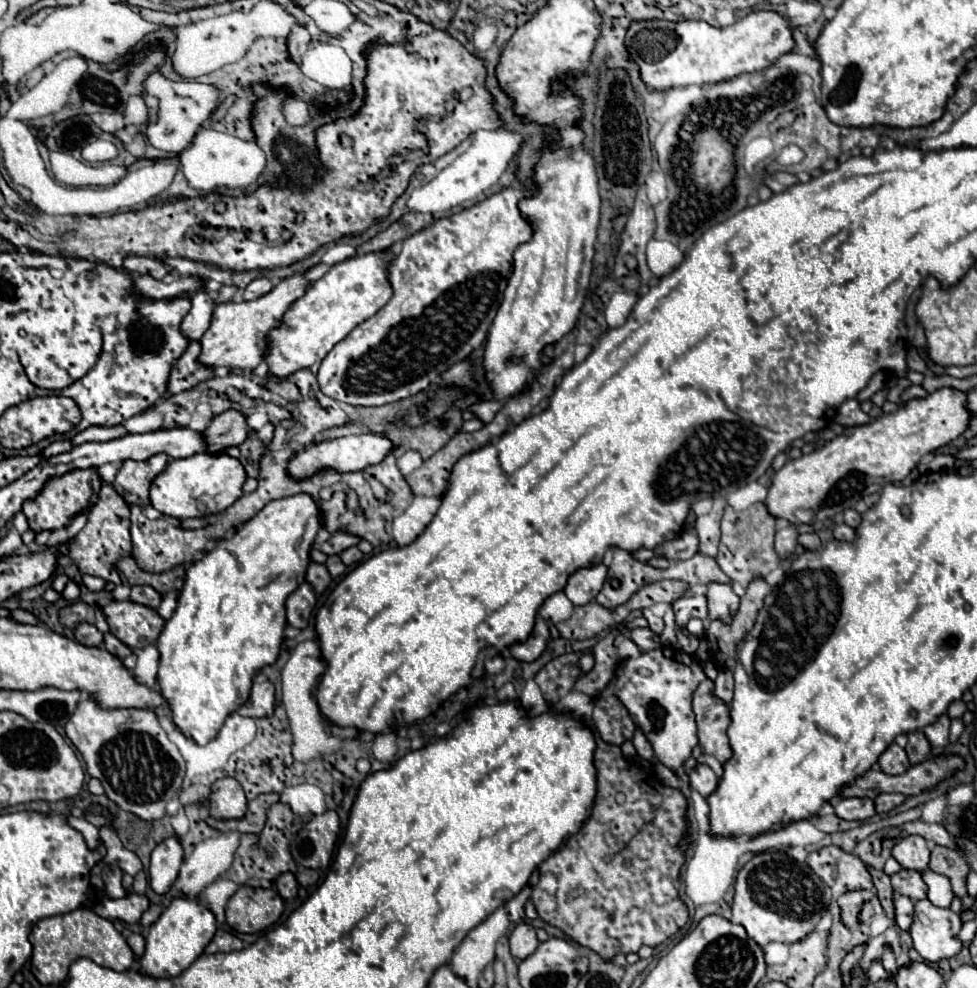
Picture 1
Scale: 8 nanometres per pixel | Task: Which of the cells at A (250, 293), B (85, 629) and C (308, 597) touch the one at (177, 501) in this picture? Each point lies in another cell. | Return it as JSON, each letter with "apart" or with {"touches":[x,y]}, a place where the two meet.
{"A":"apart","B":"apart","C":"apart"}

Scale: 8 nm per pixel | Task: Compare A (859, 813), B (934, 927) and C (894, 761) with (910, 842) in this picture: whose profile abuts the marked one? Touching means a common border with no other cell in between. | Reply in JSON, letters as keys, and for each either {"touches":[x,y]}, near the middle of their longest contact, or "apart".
{"A":"apart","B":"apart","C":"apart"}

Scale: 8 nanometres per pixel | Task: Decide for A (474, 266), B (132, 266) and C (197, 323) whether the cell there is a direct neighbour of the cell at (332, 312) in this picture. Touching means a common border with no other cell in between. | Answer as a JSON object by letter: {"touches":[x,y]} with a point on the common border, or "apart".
{"A":{"touches":[371,316]},"B":"apart","C":"apart"}

